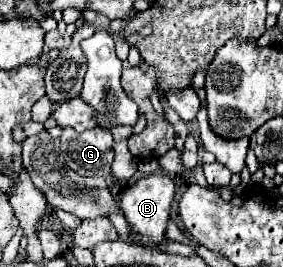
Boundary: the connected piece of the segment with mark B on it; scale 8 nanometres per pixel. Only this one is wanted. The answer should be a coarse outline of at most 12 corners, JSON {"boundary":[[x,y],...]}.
{"boundary":[[159,173],[123,189],[133,243],[163,241],[175,183]]}

